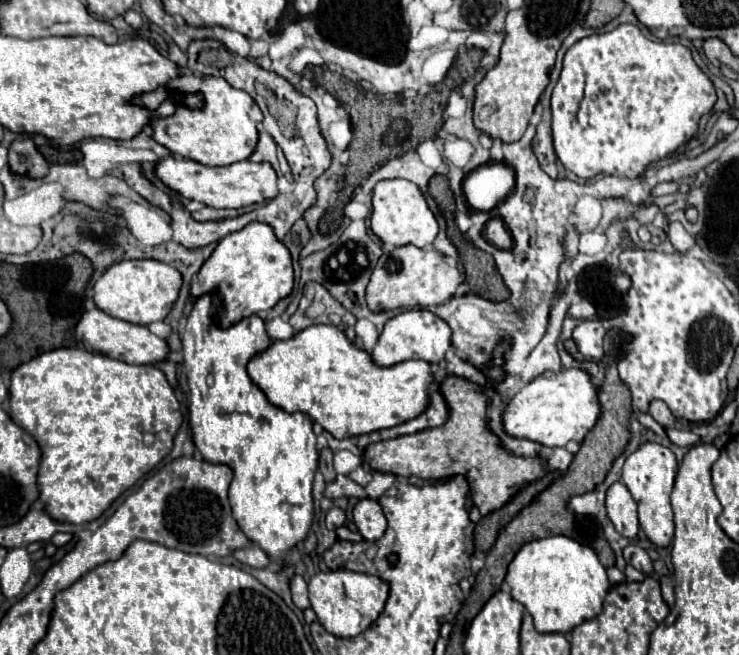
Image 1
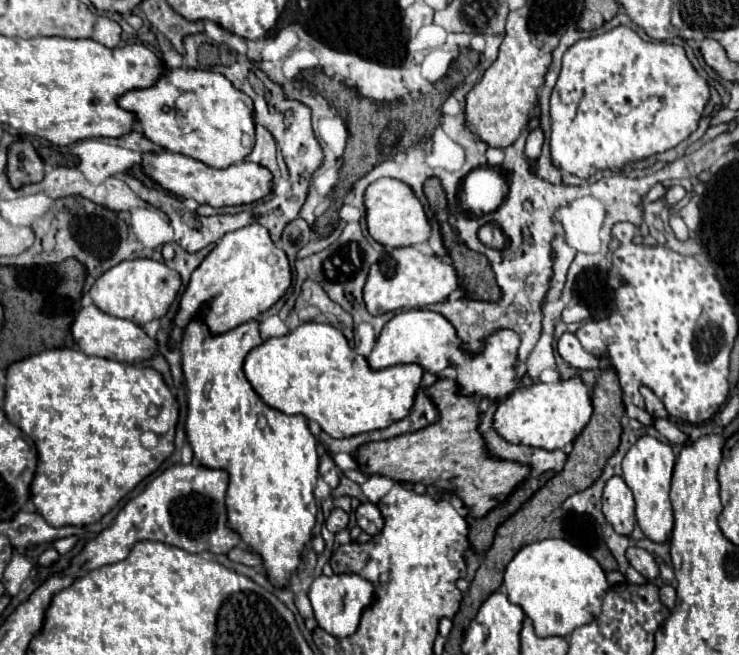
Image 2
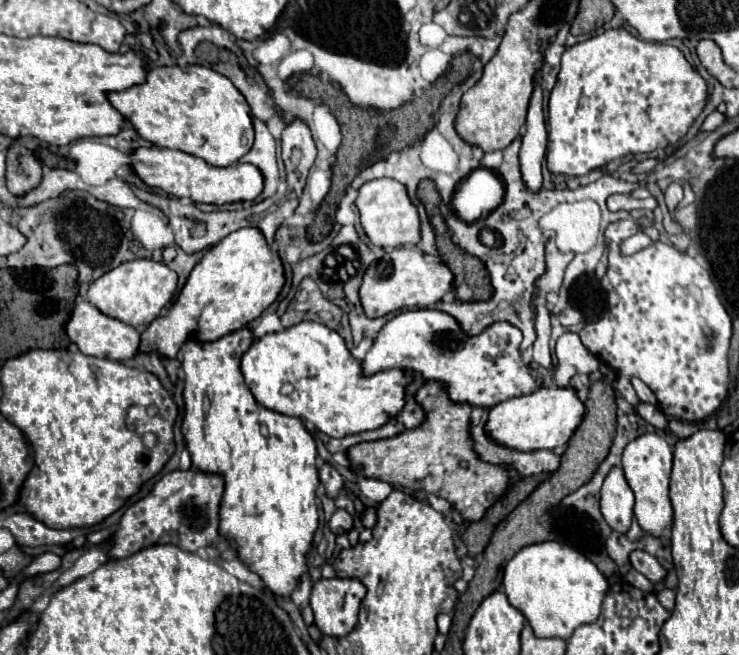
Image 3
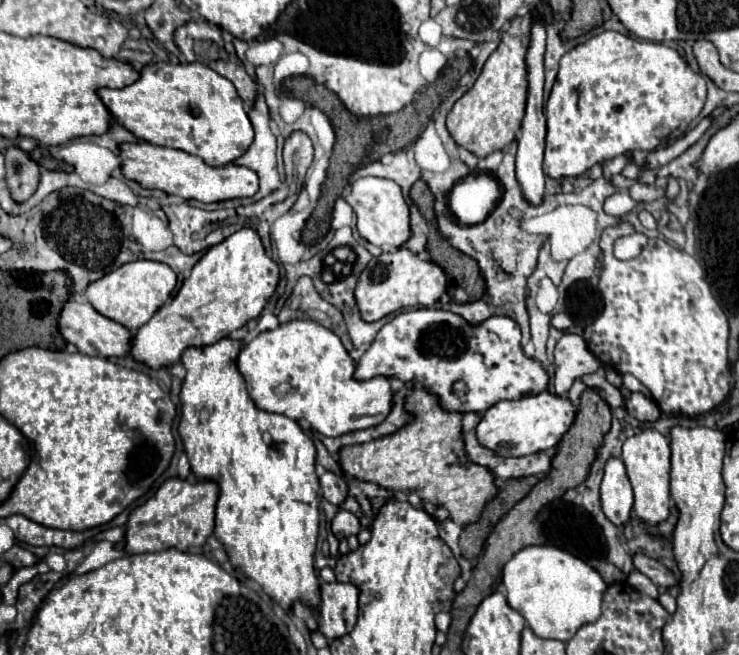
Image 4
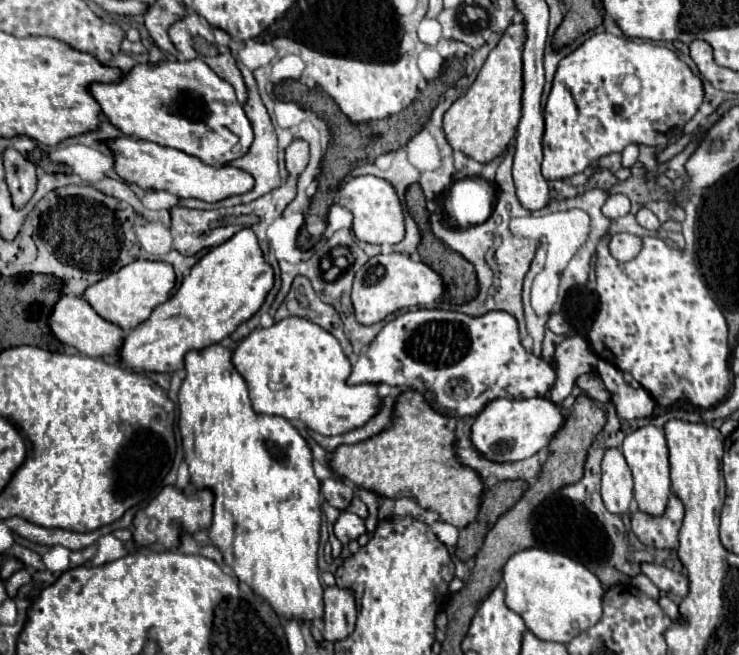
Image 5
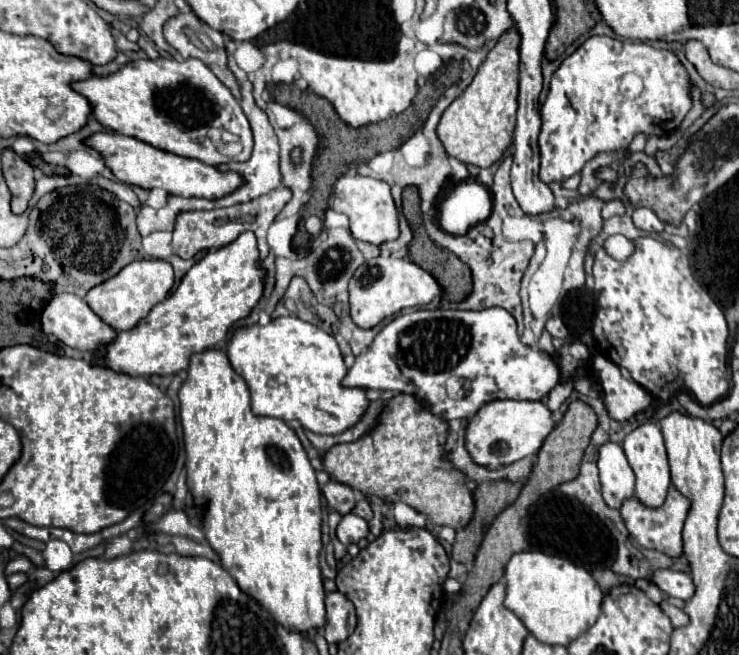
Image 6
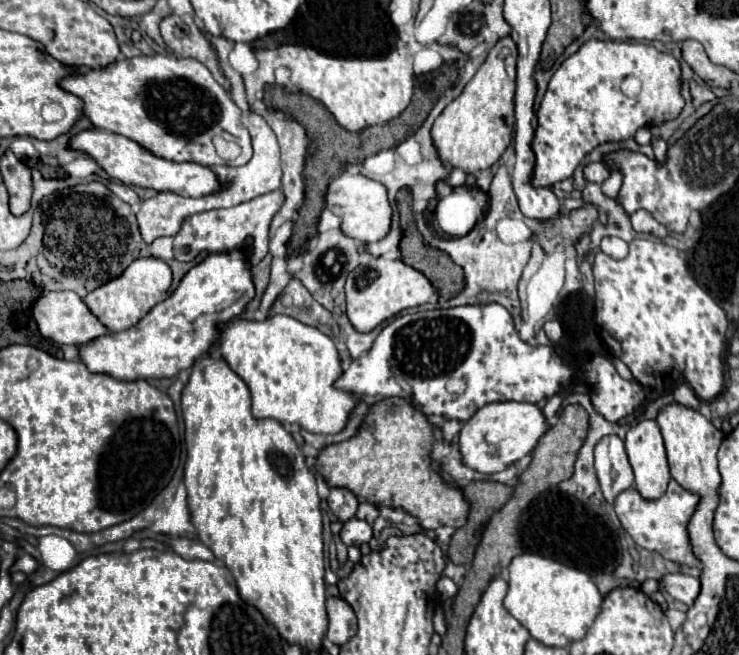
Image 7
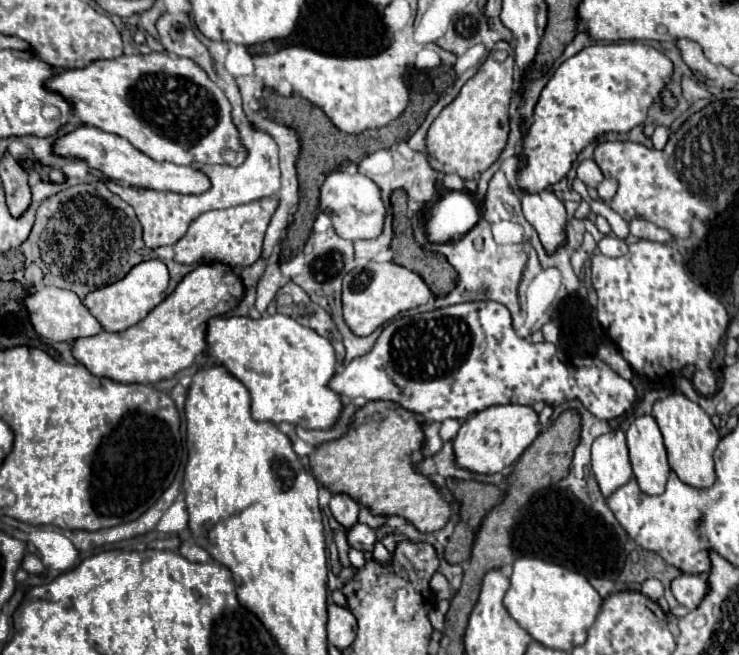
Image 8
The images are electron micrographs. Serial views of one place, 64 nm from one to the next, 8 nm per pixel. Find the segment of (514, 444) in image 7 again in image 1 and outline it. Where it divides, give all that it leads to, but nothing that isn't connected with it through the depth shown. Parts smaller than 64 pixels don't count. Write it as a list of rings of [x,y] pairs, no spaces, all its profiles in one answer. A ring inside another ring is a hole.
[[[582,368],[560,370],[554,378],[542,374],[510,400],[502,414],[504,428],[510,436],[528,438],[544,446],[564,446],[570,440],[580,442],[588,434],[588,428],[596,424],[596,416],[600,416],[596,392],[600,392],[600,386],[594,384],[592,376]]]

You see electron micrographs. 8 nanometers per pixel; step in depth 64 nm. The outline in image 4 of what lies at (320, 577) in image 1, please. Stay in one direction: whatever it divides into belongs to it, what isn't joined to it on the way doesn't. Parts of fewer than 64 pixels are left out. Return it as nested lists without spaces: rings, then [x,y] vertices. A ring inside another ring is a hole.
[[[322,582],[320,604],[314,614],[318,618],[318,630],[328,638],[340,638],[348,634],[358,618],[360,588],[344,582]]]

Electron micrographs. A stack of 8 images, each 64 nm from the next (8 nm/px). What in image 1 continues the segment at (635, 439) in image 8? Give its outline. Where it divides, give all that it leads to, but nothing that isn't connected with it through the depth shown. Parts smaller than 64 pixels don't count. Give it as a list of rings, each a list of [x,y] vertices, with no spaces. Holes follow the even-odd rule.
[[[642,444],[632,456],[628,456],[622,472],[622,482],[638,504],[640,528],[644,530],[648,540],[660,548],[666,548],[674,538],[670,494],[674,488],[676,472],[678,472],[676,456],[666,446],[660,446],[660,444]]]

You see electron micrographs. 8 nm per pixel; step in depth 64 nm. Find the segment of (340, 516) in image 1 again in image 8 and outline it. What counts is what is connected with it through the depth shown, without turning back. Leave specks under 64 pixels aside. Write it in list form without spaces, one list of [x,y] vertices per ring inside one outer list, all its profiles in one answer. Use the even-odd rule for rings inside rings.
[[[356,522],[352,528],[348,528],[346,538],[348,538],[348,544],[352,548],[362,550],[362,552],[368,552],[368,550],[372,552],[374,542],[376,542],[374,530],[370,526],[366,526],[366,524],[360,524],[360,522]]]

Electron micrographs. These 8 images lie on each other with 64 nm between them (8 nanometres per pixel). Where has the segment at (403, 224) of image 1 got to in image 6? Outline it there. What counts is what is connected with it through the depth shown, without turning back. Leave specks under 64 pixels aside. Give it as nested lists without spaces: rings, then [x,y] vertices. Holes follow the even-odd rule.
[[[358,166],[350,167],[342,178],[338,178],[338,182],[334,184],[334,194],[330,198],[330,208],[344,212],[350,218],[350,232],[356,240],[370,244],[384,244],[400,236],[398,210],[392,200],[390,186],[382,180],[360,176]]]

